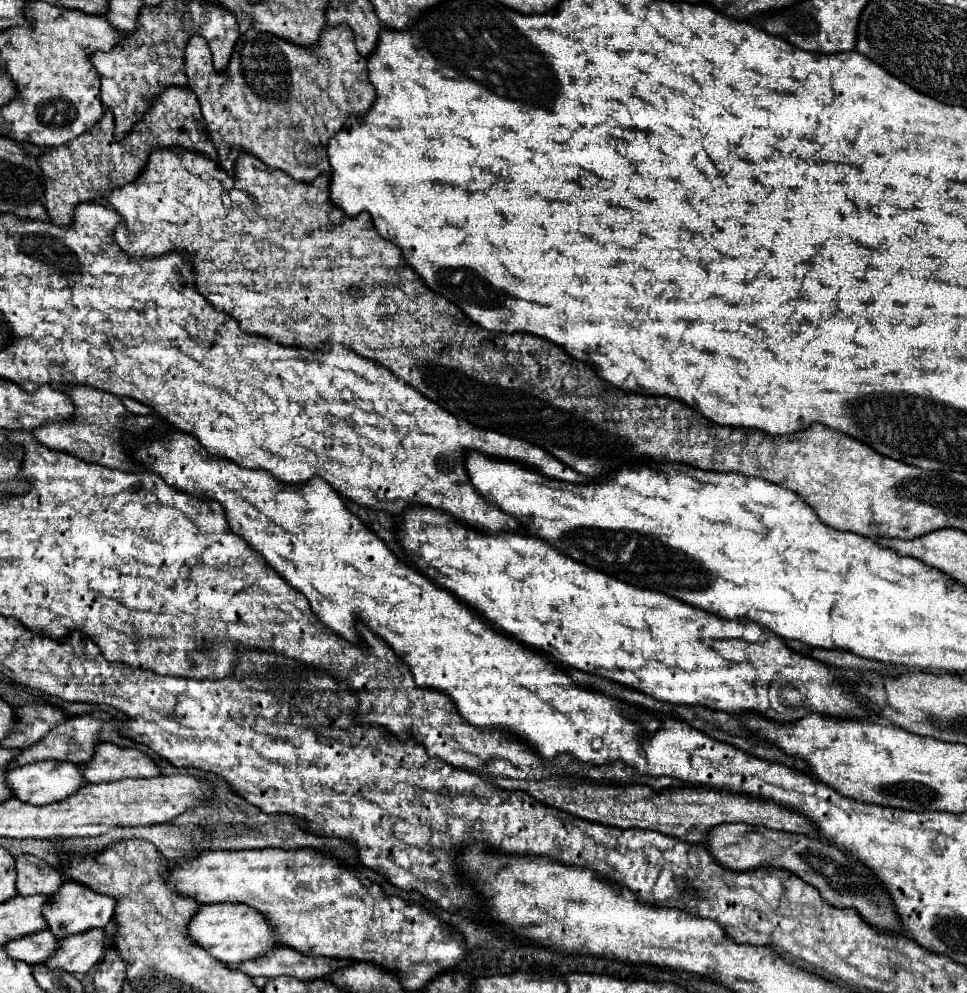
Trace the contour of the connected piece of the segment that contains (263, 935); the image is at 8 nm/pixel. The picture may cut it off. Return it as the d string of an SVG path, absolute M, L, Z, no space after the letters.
M243 903L203 905L191 921L189 937L205 951L209 951L215 959L221 959L231 965L247 963L247 959L259 959L281 947L281 943L273 939L275 931L273 927L269 927L267 917L259 915L257 911L253 911L253 907L247 907Z

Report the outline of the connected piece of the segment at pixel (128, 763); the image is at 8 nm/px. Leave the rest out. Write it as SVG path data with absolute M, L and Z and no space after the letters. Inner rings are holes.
M101 743L93 759L83 765L83 775L87 783L109 783L127 777L159 777L161 767L133 747Z

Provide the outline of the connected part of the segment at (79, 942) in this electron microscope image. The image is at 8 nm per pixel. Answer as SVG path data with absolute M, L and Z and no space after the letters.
M91 929L79 935L61 939L61 949L45 961L47 967L63 969L69 973L91 971L107 949L107 933L103 929Z

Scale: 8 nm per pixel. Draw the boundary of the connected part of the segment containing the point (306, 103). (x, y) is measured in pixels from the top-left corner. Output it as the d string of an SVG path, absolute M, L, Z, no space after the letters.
M325 27L319 41L311 47L301 47L277 35L249 29L241 35L225 71L215 71L207 41L199 35L187 41L185 47L187 85L195 91L201 115L207 123L209 137L219 153L221 169L233 175L233 165L239 151L249 151L265 165L289 173L297 181L313 181L321 173L329 173L327 141L337 135L349 115L365 115L375 101L375 89L367 77L367 61L355 51L349 27Z

